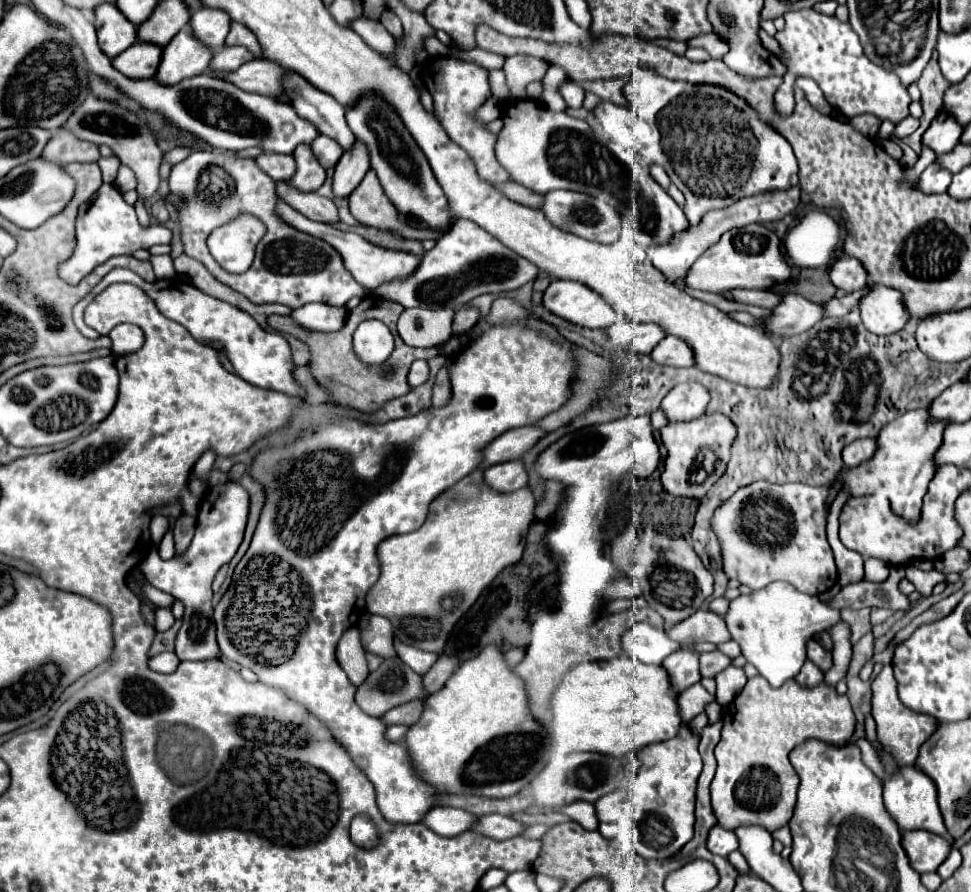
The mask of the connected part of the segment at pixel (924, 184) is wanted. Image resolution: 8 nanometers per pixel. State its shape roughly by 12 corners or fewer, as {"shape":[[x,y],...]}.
{"shape":[[937,164],[927,166],[919,178],[923,194],[943,194],[951,174]]}

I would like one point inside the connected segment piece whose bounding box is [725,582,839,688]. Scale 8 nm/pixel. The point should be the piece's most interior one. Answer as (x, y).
(771, 625)

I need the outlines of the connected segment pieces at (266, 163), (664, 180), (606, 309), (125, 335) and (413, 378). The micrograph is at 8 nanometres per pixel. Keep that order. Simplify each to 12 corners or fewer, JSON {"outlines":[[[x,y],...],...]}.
{"outlines":[[[263,152],[257,166],[275,182],[295,172],[293,156]],[[653,165],[650,174],[663,189],[671,181],[664,168]],[[553,280],[543,306],[581,328],[607,328],[615,312],[579,282]],[[123,323],[109,332],[113,354],[137,352],[145,334],[135,324]],[[427,360],[411,364],[407,382],[411,388],[425,384],[429,378]]]}

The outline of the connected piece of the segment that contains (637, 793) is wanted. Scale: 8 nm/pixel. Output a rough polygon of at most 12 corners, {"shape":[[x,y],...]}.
{"shape":[[699,736],[645,746],[619,788],[635,850],[669,858],[693,838]]}

